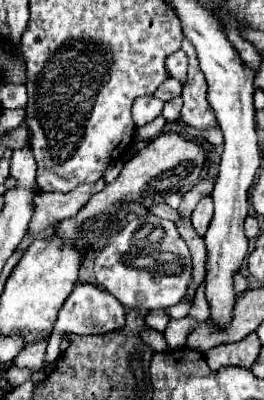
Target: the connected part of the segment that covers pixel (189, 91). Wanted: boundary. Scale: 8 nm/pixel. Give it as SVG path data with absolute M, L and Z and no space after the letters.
M183 39L181 49L188 55L190 65L188 65L188 83L182 91L184 107L180 119L196 129L214 129L218 127L218 119L206 97L206 79L204 73L200 71L196 49L188 39Z

